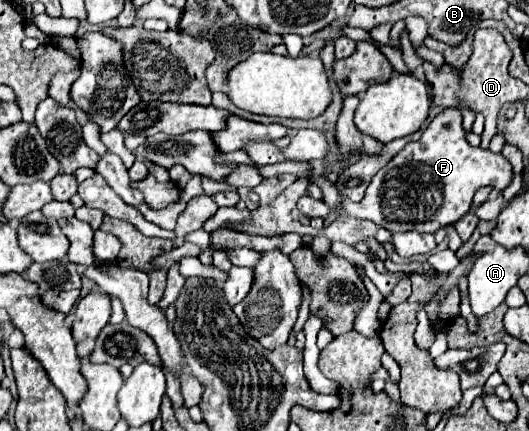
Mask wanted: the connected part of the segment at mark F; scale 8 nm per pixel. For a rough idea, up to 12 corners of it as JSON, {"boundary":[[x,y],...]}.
{"boundary":[[445,108],[337,216],[437,232],[511,162]]}

